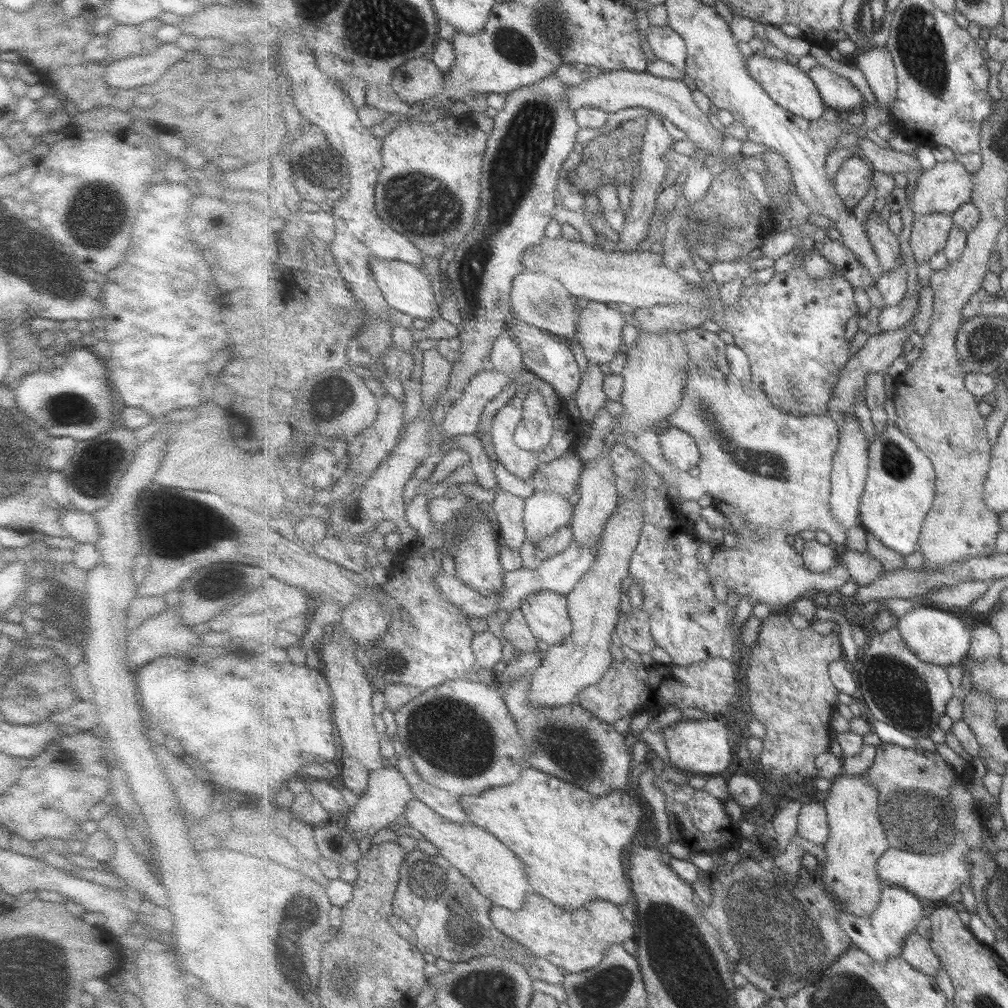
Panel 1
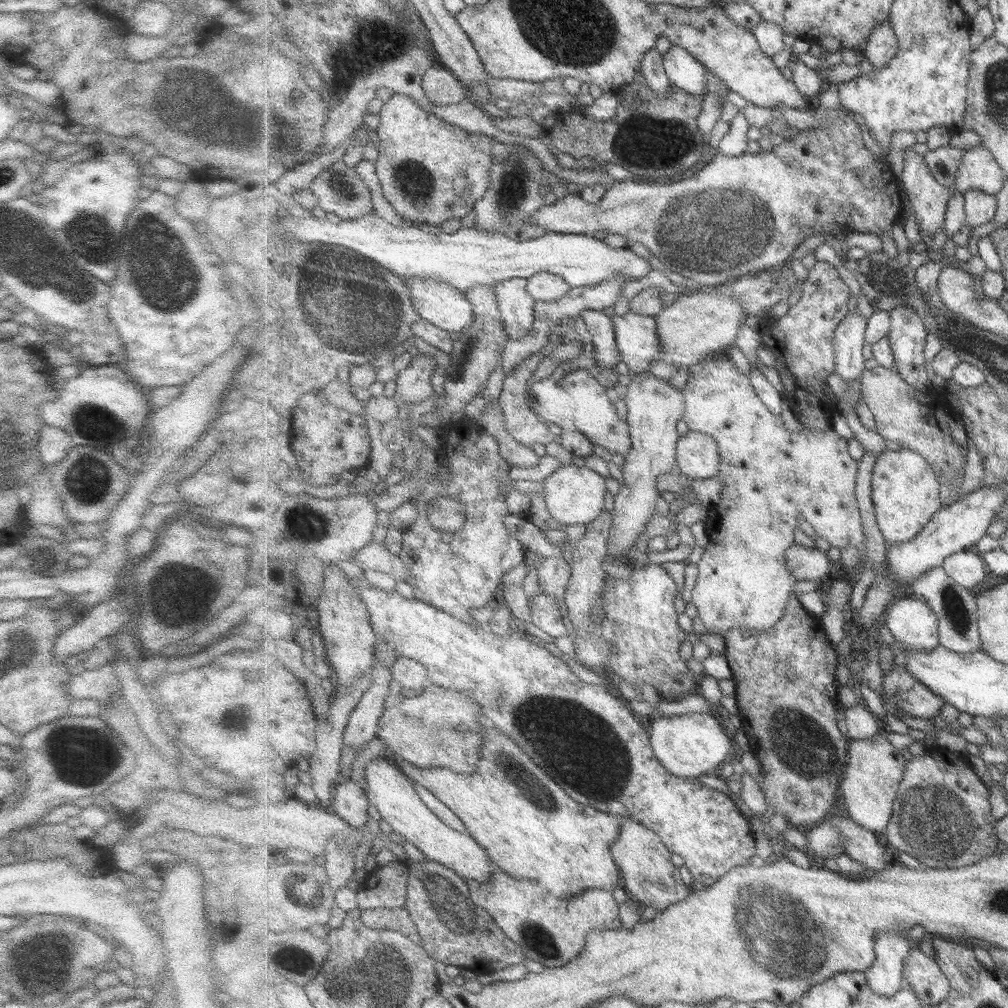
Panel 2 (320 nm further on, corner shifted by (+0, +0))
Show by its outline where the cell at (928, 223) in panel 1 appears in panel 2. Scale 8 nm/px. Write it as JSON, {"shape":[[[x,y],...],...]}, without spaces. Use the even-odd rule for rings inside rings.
{"shape":[[[905,148],[901,181],[904,183],[909,202],[913,206],[916,224],[920,232],[929,234],[929,236],[935,236],[939,232],[945,232],[947,208],[954,194],[950,190],[950,187],[946,187],[938,181],[938,178],[935,178],[935,175],[925,162],[924,155],[918,154],[911,148]]]}

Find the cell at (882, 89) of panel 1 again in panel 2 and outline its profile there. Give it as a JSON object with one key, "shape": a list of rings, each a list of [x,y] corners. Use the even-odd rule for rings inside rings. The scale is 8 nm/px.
{"shape":[[[890,18],[874,28],[866,44],[864,56],[874,68],[883,68],[894,59],[900,44]]]}

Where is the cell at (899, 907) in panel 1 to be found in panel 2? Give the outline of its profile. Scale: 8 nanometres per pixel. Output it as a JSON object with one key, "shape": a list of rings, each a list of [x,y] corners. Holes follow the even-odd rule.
{"shape":[[[880,932],[875,943],[875,963],[866,977],[875,994],[895,996],[905,983],[906,959],[912,952],[911,940],[901,932]]]}

